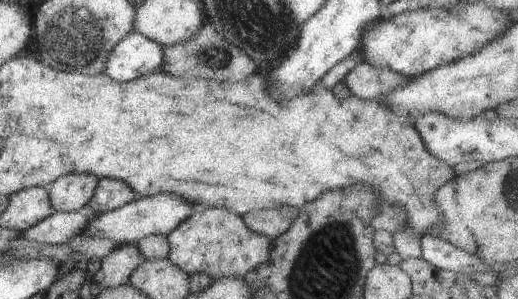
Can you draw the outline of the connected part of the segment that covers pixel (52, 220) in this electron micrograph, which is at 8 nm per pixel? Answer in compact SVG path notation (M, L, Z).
M88 204L74 211L55 211L35 226L28 228L23 237L28 241L50 245L67 243L75 236L80 236L96 216L99 214L96 214Z

